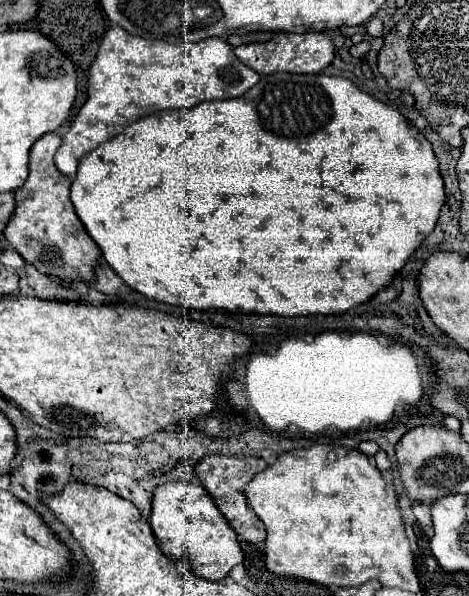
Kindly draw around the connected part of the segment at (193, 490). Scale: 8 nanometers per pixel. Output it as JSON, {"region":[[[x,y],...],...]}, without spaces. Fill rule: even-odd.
{"region":[[[169,482],[155,488],[151,506],[151,528],[165,556],[173,560],[189,560],[193,574],[207,580],[221,580],[229,570],[243,562],[243,552],[235,530],[227,524],[207,490],[195,482]]]}

